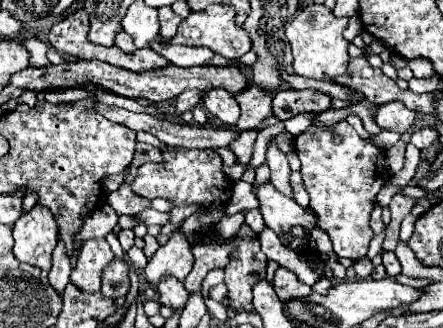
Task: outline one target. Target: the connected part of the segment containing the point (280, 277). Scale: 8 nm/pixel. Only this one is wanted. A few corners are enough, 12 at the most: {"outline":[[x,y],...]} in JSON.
{"outline":[[277,269],[273,287],[281,301],[305,299],[312,291],[289,269]]}

